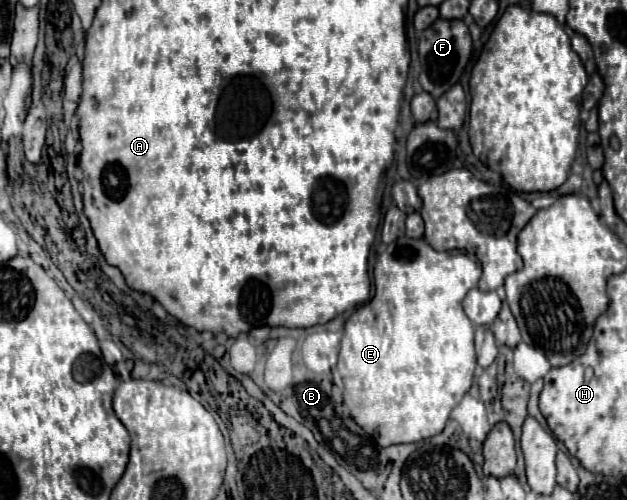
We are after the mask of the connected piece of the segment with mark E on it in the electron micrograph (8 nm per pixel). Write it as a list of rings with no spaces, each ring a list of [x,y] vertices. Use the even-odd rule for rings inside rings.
[[[400,237],[378,257],[373,269],[376,295],[344,325],[338,371],[352,401],[354,421],[382,447],[414,443],[438,435],[450,411],[468,393],[476,369],[474,325],[462,309],[466,293],[478,285],[482,265],[466,251],[434,251],[424,239]]]

